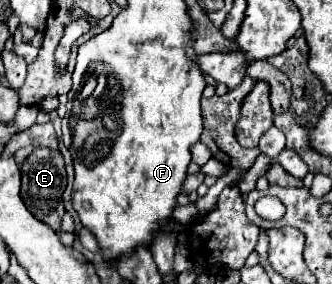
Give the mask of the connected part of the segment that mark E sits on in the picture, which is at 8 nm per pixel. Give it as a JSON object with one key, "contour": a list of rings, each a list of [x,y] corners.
{"contour":[[[35,148],[21,164],[21,198],[25,202],[25,206],[31,210],[33,216],[37,216],[37,220],[45,222],[47,226],[51,226],[55,232],[59,230],[61,224],[61,216],[65,214],[63,210],[63,190],[67,184],[67,176],[65,176],[65,164],[63,164],[63,156],[61,152],[49,150],[49,148]]]}

